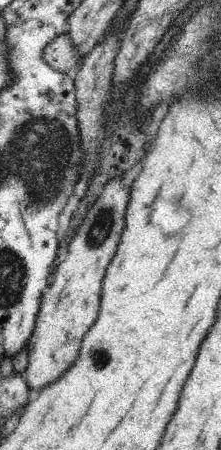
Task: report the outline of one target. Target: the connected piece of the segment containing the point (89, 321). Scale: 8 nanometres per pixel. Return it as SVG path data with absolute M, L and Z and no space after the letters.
M122 175L110 180L70 243L67 257L58 263L52 284L44 294L35 336L28 349L29 366L25 376L34 389L52 385L78 361L82 341L98 321L104 279L118 253L124 233L128 197L130 189L124 185Z

